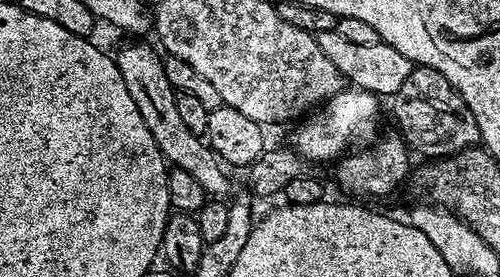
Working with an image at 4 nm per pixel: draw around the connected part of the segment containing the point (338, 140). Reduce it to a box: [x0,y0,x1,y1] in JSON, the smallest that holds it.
[292,88,380,163]

